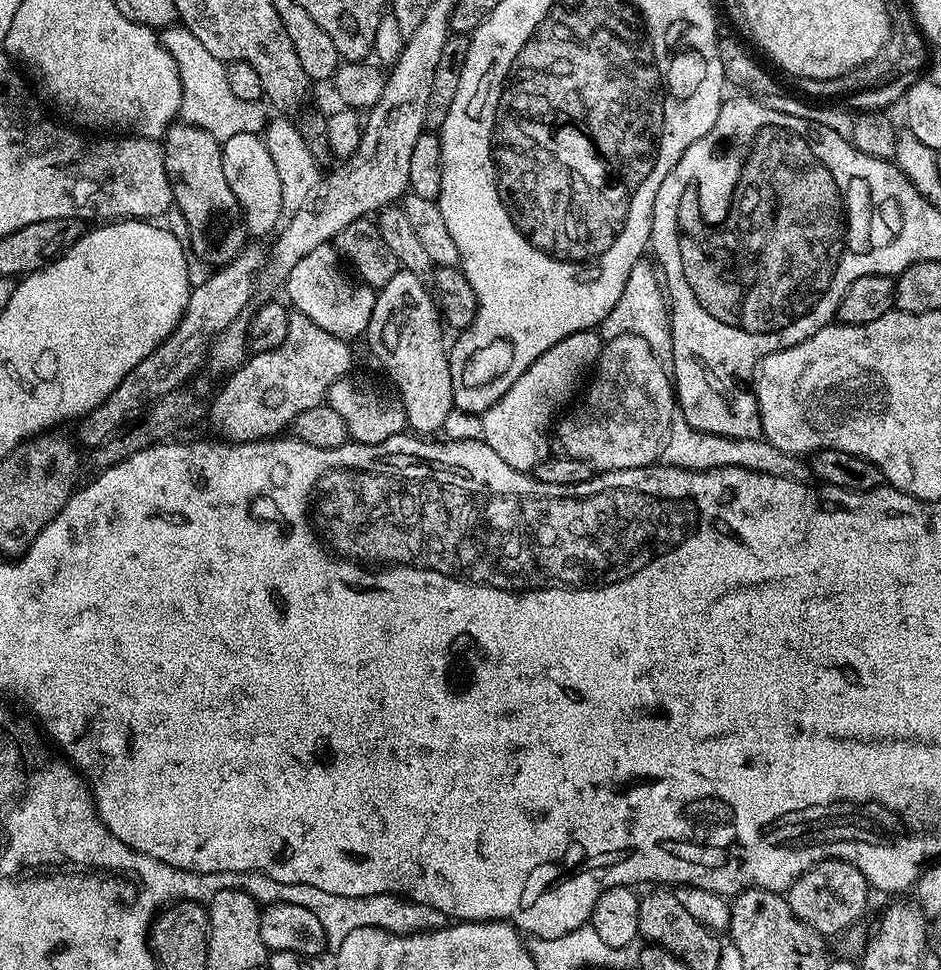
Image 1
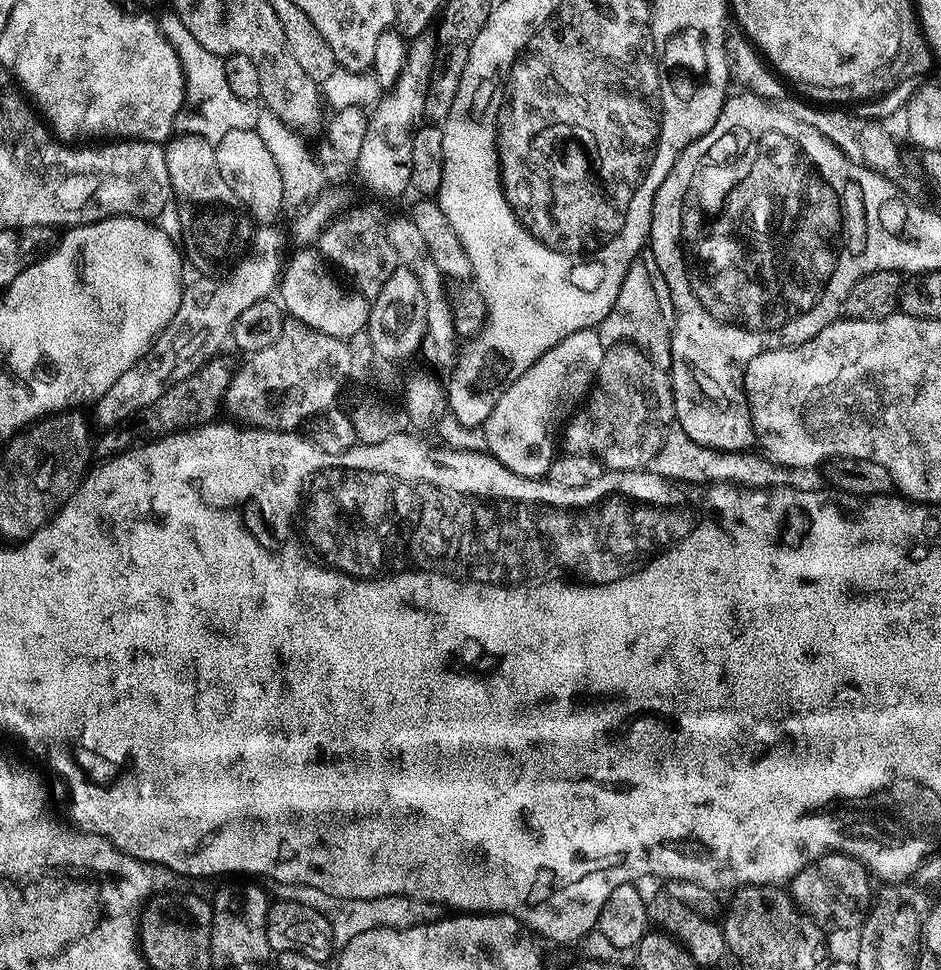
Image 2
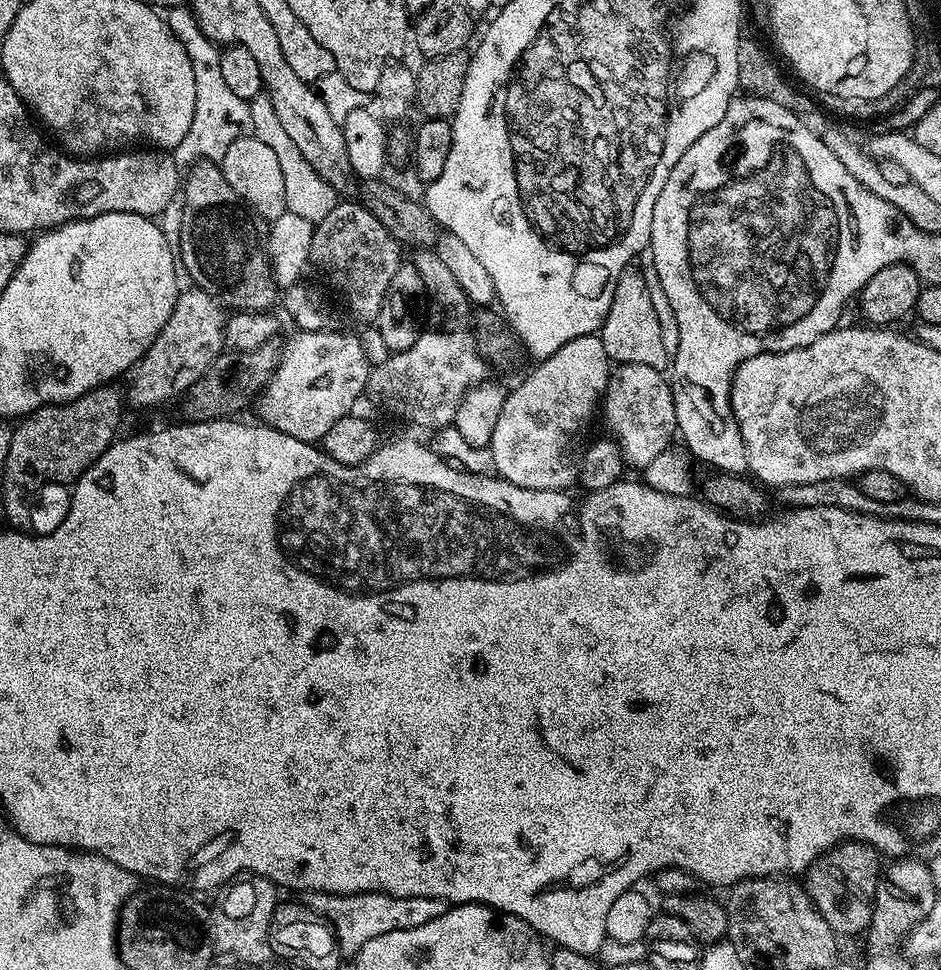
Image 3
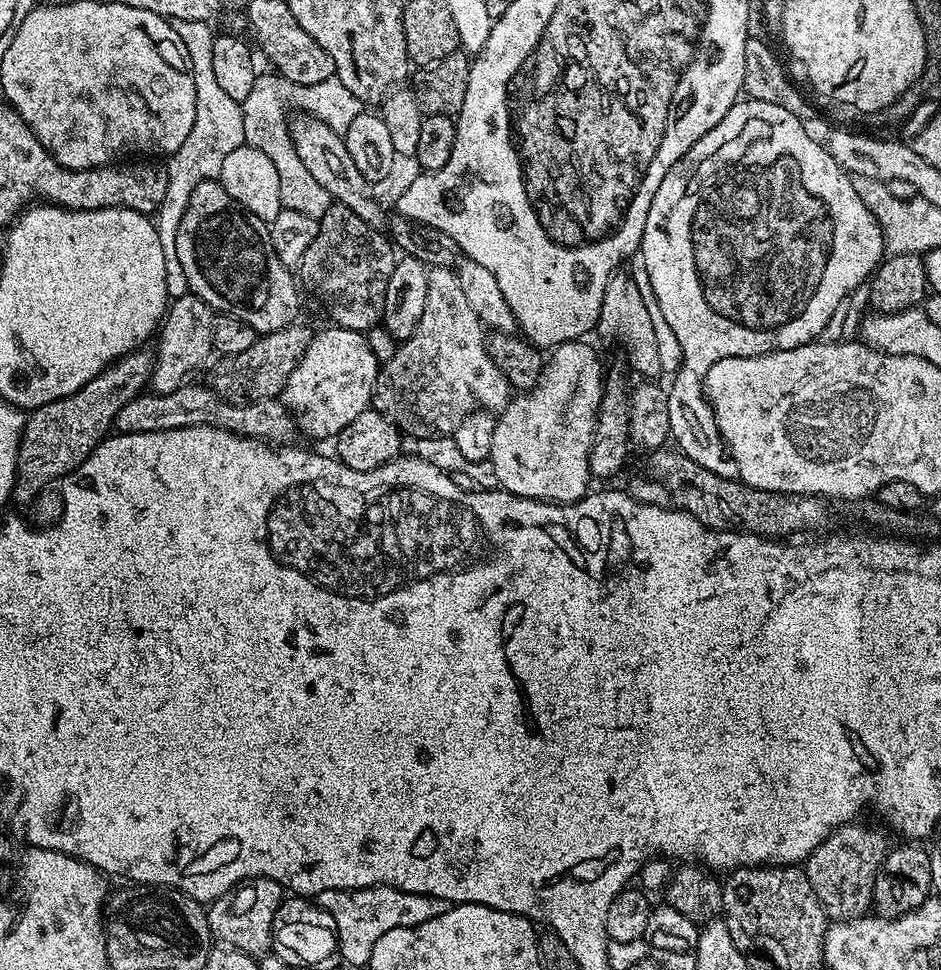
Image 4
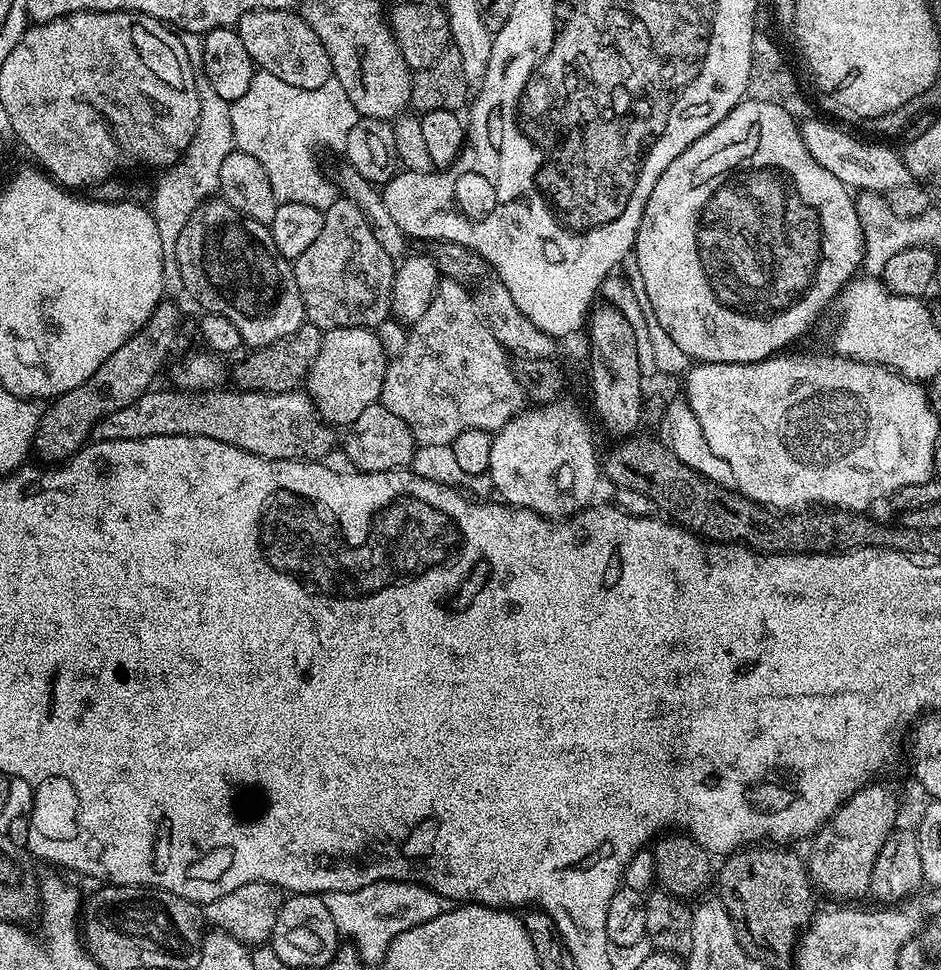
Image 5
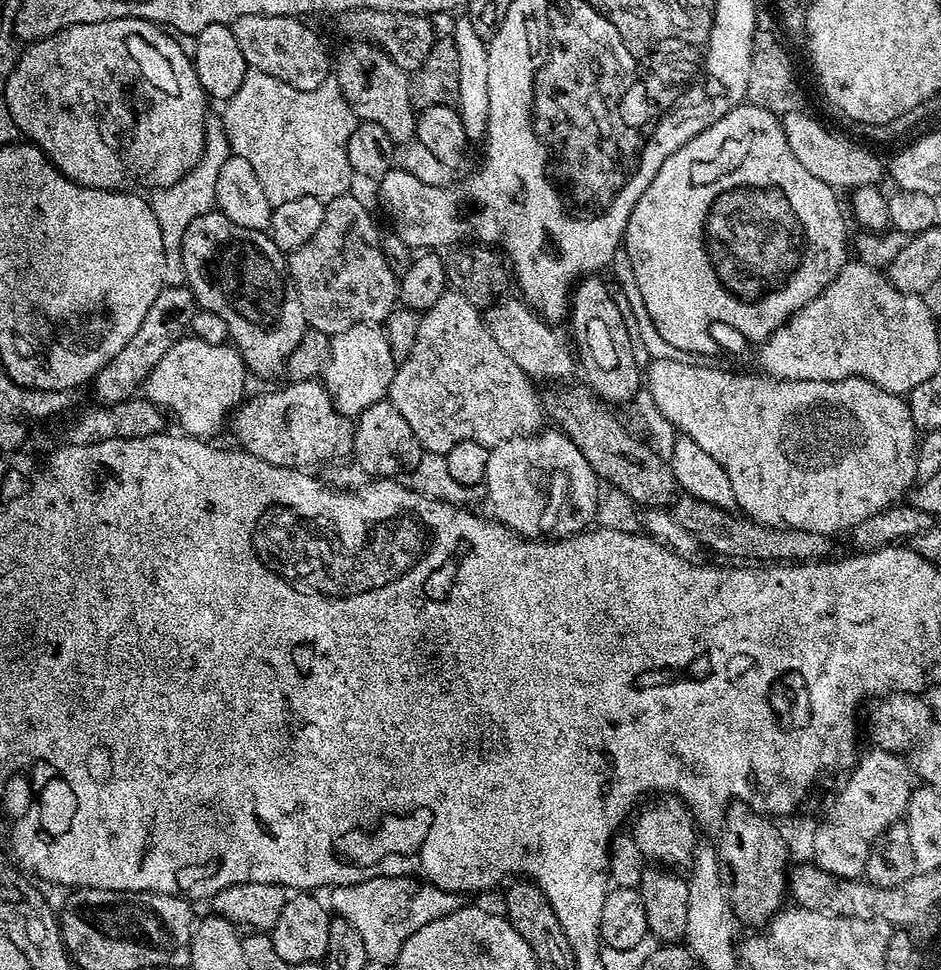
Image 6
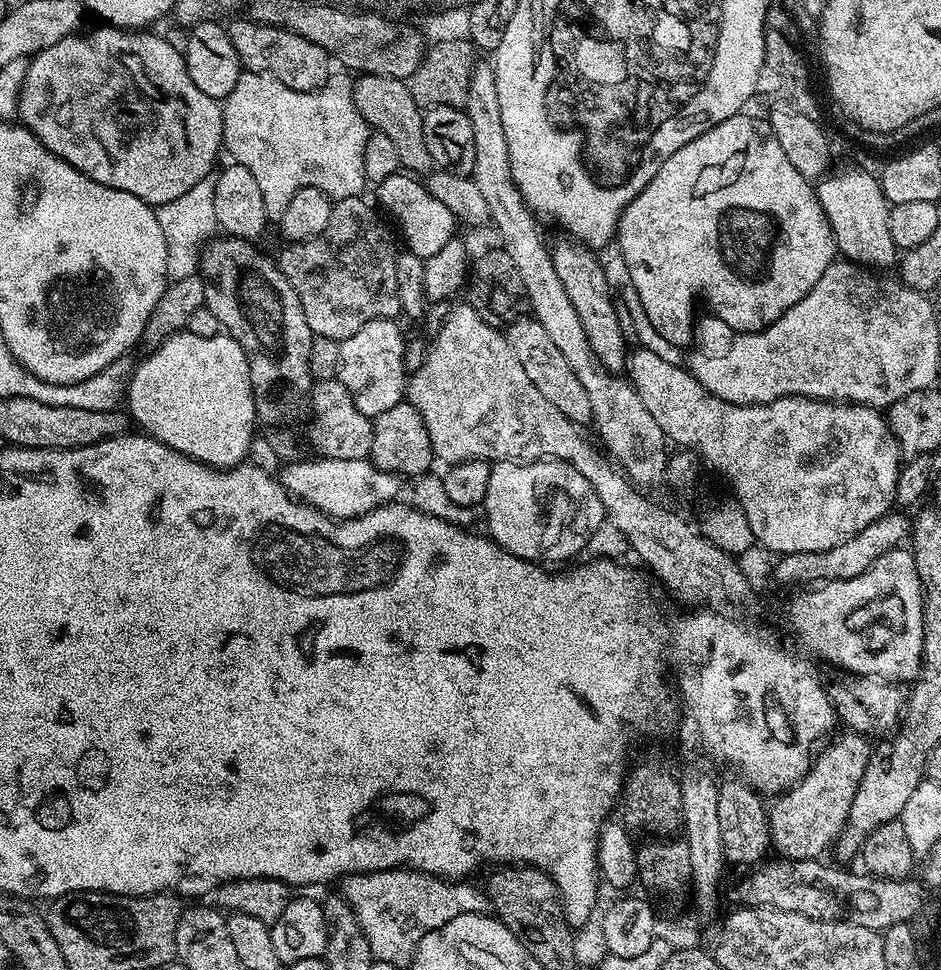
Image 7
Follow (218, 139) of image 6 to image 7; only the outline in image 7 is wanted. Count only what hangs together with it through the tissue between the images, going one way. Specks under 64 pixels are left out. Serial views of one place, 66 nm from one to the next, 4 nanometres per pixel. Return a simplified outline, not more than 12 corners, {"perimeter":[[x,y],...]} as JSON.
{"perimeter":[[215,179],[156,208],[169,281],[197,275],[217,235]]}

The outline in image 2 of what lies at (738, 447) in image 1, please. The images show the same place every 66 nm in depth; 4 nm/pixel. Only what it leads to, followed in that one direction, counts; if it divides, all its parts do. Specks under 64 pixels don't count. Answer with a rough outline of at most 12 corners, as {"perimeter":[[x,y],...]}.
{"perimeter":[[676,426],[650,468],[699,485],[768,472],[800,476],[747,451],[719,452]]}

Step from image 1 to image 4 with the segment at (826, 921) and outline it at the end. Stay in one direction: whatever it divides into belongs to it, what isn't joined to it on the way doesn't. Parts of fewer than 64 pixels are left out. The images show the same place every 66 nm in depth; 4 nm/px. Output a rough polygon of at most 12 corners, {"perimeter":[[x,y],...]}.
{"perimeter":[[861,822],[838,826],[804,873],[824,915],[869,915],[890,841]]}

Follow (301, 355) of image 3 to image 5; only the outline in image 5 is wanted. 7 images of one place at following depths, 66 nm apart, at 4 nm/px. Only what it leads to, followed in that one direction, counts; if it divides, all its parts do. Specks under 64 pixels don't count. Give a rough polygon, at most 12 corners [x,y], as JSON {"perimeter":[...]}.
{"perimeter":[[330,328],[306,391],[333,426],[379,401],[389,357],[371,328]]}

